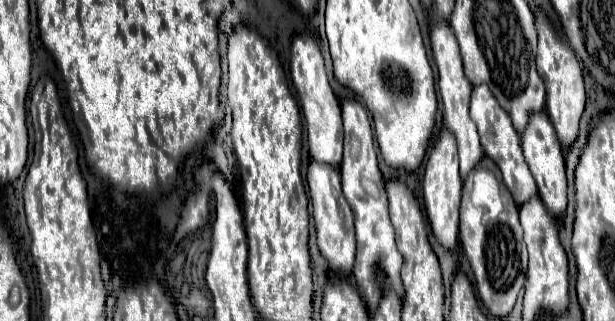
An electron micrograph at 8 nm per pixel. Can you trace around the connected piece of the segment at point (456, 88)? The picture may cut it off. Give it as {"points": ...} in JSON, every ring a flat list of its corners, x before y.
{"points":[[437,20,431,26,431,46,433,46,433,58,437,72,439,72,439,93,443,100,443,122,447,126,447,130,455,136,457,140,457,150,459,150,459,174,461,178,465,178,475,164,483,158,483,148,479,144,479,134,477,128,473,124,473,120,469,118,469,98,471,98,471,82,467,80,465,72,463,72,463,62,461,54,459,54,459,46,457,40,449,28,449,24,445,20]]}

